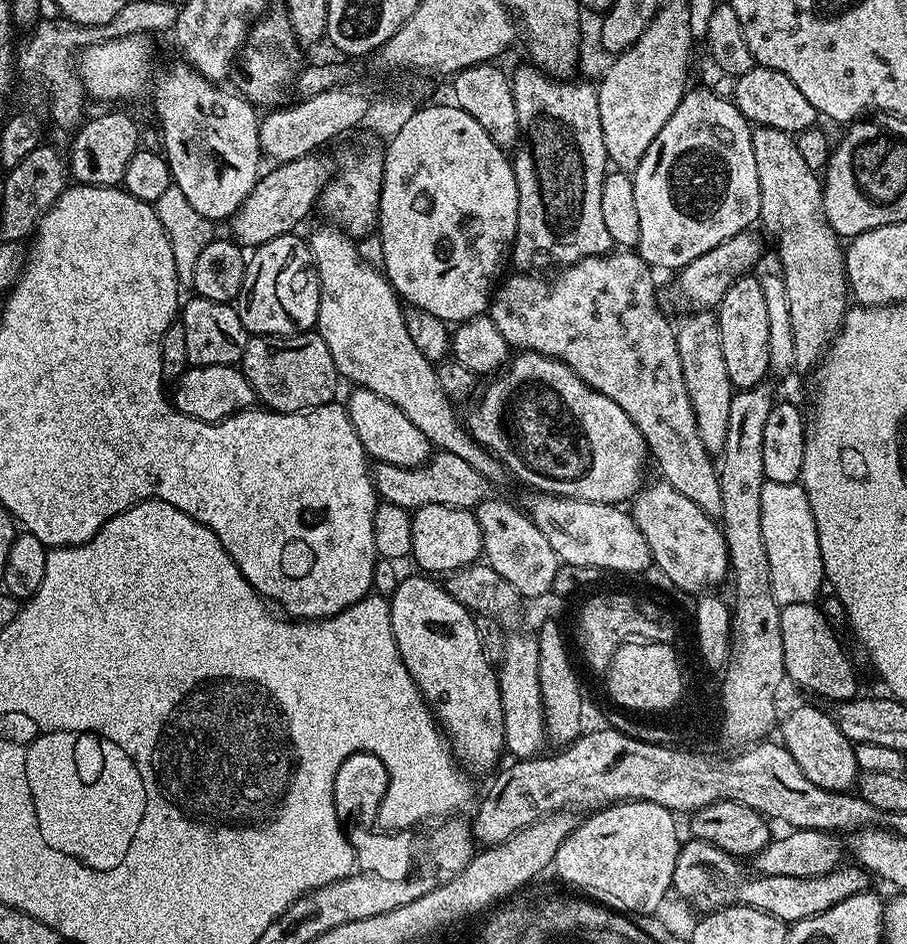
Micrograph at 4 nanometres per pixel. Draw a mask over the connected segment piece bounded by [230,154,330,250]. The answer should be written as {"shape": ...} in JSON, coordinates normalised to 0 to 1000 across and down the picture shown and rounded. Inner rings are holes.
{"shape":[[[345,163],[324,167],[314,174],[305,173],[297,182],[294,179],[283,191],[280,201],[276,201],[271,214],[267,214],[254,230],[255,253],[270,264],[281,265],[302,252],[325,247],[330,243],[326,240],[343,227],[344,220],[346,225],[353,204],[364,190],[364,181],[351,166]]]}

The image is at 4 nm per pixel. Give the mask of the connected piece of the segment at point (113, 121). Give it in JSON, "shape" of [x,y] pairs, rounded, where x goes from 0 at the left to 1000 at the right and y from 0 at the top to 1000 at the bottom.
{"shape":[[[115,119],[103,127],[101,124],[94,126],[78,148],[79,154],[73,157],[73,168],[78,190],[85,196],[129,198],[136,192],[143,167],[148,167],[148,163],[157,156],[153,133],[137,119]]]}

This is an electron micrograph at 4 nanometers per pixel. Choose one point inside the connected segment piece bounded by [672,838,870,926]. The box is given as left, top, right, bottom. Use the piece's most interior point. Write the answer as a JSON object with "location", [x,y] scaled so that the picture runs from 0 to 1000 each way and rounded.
{"location":[777,928]}

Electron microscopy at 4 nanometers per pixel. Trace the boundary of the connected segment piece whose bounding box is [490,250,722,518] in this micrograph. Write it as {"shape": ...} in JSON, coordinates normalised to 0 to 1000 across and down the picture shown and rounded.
{"shape":[[[676,265],[668,271],[647,271],[642,273],[637,278],[625,281],[621,286],[614,287],[613,290],[614,292],[610,297],[599,297],[595,293],[599,291],[595,290],[569,290],[573,292],[564,292],[560,298],[557,296],[546,306],[540,319],[540,334],[545,345],[549,345],[549,351],[553,354],[553,358],[558,358],[558,362],[566,370],[592,373],[599,377],[619,381],[621,386],[628,388],[628,392],[633,392],[633,396],[637,396],[637,400],[642,400],[642,405],[646,405],[655,413],[668,417],[668,422],[673,422],[673,426],[681,426],[681,430],[686,430],[686,434],[690,434],[690,443],[695,443],[695,447],[699,447],[699,451],[708,460],[708,464],[714,472],[718,486],[720,488],[723,486],[723,492],[728,495],[729,502],[732,503],[729,504],[731,512],[739,514],[743,519],[748,519],[748,523],[753,523],[754,526],[761,528],[761,532],[765,532],[765,536],[770,536],[778,546],[793,549],[796,544],[796,515],[794,514],[792,492],[787,486],[786,480],[781,478],[771,463],[765,432],[762,430],[761,417],[757,416],[756,404],[753,399],[752,380],[749,378],[748,362],[745,361],[746,349],[741,343],[740,345],[736,344],[735,339],[732,337],[732,331],[728,327],[727,320],[723,319],[723,297],[719,293],[721,291],[720,285],[700,266]]]}

